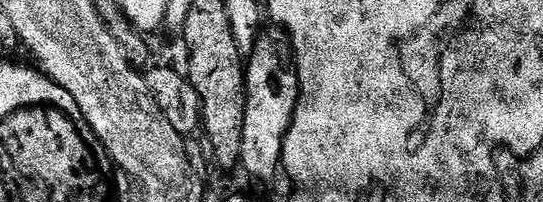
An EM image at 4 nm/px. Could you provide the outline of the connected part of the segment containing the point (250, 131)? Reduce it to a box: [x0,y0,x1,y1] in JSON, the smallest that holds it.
[241,30,298,180]

